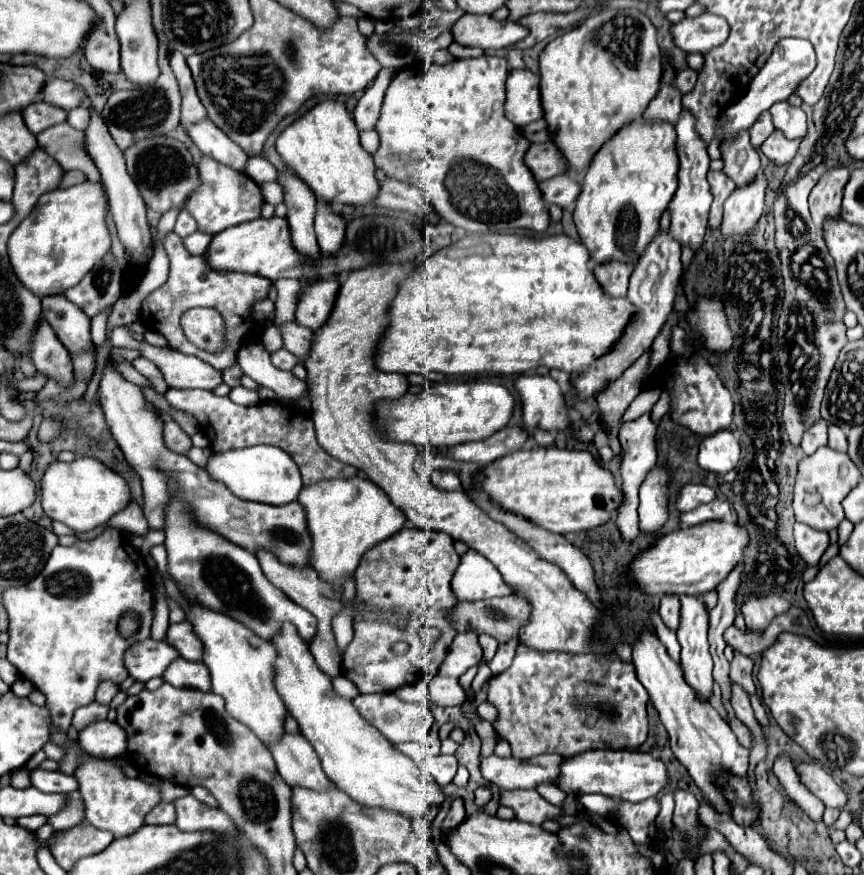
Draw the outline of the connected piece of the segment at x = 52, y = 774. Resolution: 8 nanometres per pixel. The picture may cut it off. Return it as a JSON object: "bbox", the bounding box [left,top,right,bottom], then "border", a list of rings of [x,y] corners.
{"bbox":[30,769,79,793],"border":[[[44,769],[30,771],[30,781],[36,789],[44,793],[72,793],[79,787],[74,776],[64,775],[60,771],[44,771]]]}

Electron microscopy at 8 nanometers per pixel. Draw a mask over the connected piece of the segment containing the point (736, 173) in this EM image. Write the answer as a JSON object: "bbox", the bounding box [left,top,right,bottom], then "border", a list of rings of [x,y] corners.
{"bbox":[720,133,760,185],"border":[[[740,133],[732,145],[720,145],[724,173],[736,181],[736,185],[746,185],[760,171],[760,157],[752,143],[748,141],[750,133]]]}

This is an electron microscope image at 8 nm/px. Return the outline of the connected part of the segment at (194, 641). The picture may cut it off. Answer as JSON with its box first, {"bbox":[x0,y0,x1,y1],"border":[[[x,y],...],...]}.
{"bbox":[166,621,204,661],"border":[[[188,621],[170,625],[166,633],[166,641],[180,651],[180,657],[188,661],[202,661],[204,645],[200,645],[200,639],[196,637],[196,633],[192,633],[192,625],[188,625]]]}

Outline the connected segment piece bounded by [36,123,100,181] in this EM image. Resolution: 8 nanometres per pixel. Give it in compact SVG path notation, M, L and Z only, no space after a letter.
M60 123L42 131L36 135L36 139L38 147L54 157L64 167L64 171L80 169L88 175L90 181L100 181L100 171L96 171L96 163L86 151L84 131L72 129L68 123Z

